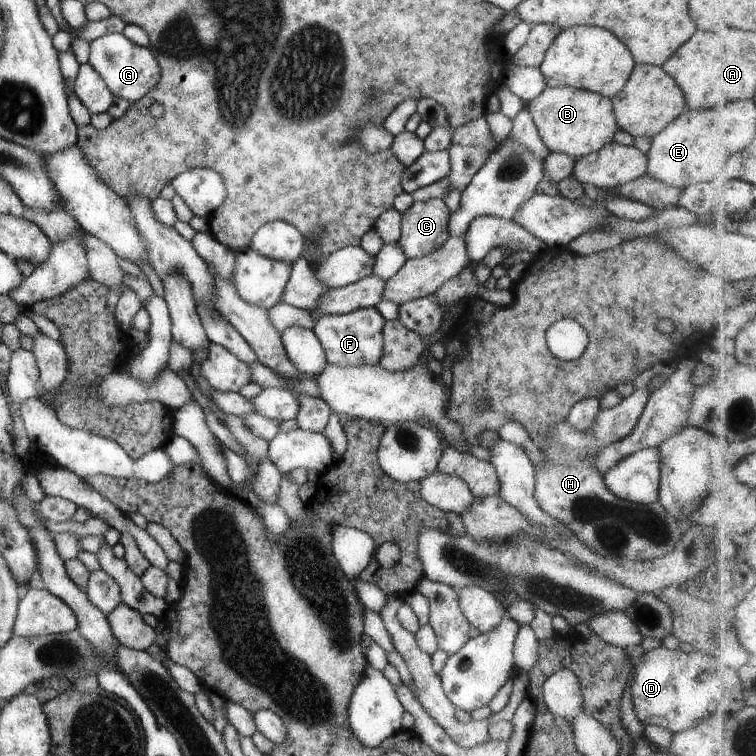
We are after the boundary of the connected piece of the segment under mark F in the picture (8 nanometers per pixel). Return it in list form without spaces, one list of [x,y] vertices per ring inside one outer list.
[[[358,307],[349,313],[328,313],[314,320],[310,329],[319,340],[326,365],[345,367],[373,365],[383,355],[382,329],[386,321],[374,307]]]

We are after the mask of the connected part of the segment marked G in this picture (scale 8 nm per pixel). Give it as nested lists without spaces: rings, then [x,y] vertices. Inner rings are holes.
[[[108,33],[88,44],[87,63],[104,81],[112,97],[127,100],[130,104],[135,103],[159,83],[160,67],[147,47],[133,44],[120,33]]]

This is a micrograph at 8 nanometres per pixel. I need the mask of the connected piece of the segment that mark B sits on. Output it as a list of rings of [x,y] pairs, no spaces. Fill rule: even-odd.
[[[545,87],[538,96],[535,96],[535,99],[525,103],[525,108],[534,123],[541,143],[547,148],[547,151],[565,154],[573,160],[600,150],[605,144],[612,141],[615,130],[618,130],[609,98],[571,87]]]

